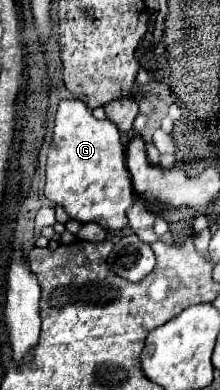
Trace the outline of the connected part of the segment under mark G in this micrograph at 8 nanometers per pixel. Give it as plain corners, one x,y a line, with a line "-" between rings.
63,99
55,119
55,137
47,157
45,197
61,205
79,223
97,223
103,229
123,229
125,211
135,203
131,175
125,165
125,149
115,123
95,119
81,99

